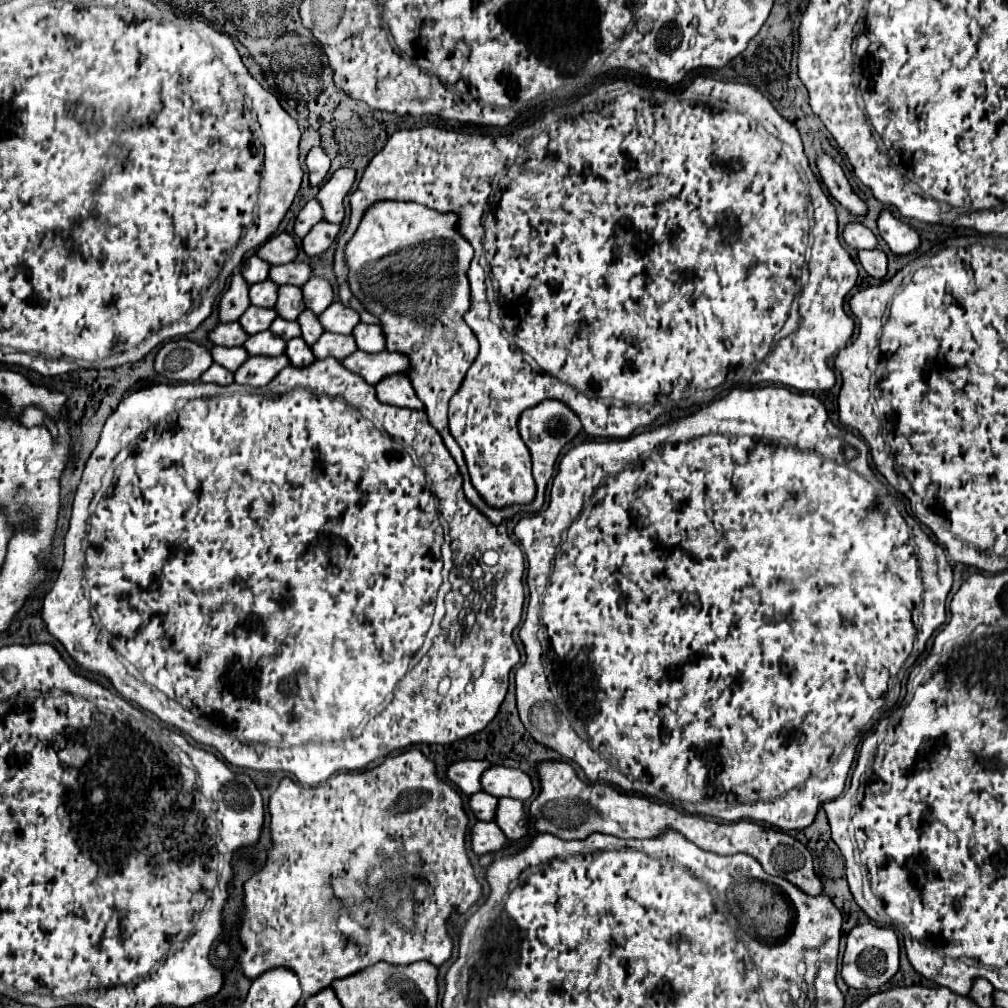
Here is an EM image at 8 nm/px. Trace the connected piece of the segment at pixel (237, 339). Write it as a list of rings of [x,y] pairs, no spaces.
[[[239,322],[219,324],[209,332],[209,340],[217,346],[241,346],[247,340],[247,334],[239,326]]]

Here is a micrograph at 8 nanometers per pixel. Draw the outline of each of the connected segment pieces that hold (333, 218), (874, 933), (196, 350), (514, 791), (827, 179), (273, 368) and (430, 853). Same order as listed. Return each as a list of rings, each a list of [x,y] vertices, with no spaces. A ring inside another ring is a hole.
[[[339,168],[331,174],[331,178],[327,182],[323,182],[323,186],[319,188],[319,192],[315,196],[315,200],[319,200],[319,204],[323,208],[323,220],[341,224],[341,220],[345,216],[343,198],[351,190],[353,180],[355,180],[355,170]]]
[[[871,922],[855,926],[847,934],[847,948],[843,954],[841,976],[851,988],[867,988],[875,990],[891,980],[891,976],[899,970],[899,942],[891,928],[881,928]]]
[[[185,338],[167,342],[155,356],[155,372],[173,382],[193,382],[211,364],[209,350]]]
[[[489,766],[487,772],[481,776],[481,788],[483,792],[489,792],[491,796],[509,796],[517,800],[527,800],[533,794],[531,778],[515,768],[505,766]]]
[[[825,152],[819,154],[819,158],[817,158],[817,170],[819,170],[819,176],[821,176],[823,184],[827,186],[829,194],[839,204],[843,204],[849,212],[853,212],[857,216],[859,214],[865,214],[865,210],[867,210],[865,202],[853,192],[849,180],[845,178],[843,168],[833,160],[833,156],[829,156]]]
[[[285,354],[281,356],[249,356],[245,364],[241,364],[235,370],[235,382],[237,384],[249,384],[249,386],[265,386],[269,384],[281,368],[289,364],[289,358]]]
[[[407,750],[407,752],[401,752],[401,754],[397,754],[397,756],[387,756],[387,758],[385,758],[385,760],[383,760],[383,762],[381,762],[381,764],[379,764],[379,766],[375,766],[375,768],[371,768],[371,769],[368,769],[368,770],[365,770],[365,771],[362,771],[362,772],[359,772],[359,773],[349,773],[349,772],[343,772],[343,773],[338,773],[338,774],[335,774],[335,775],[333,775],[333,776],[331,776],[331,780],[327,780],[327,782],[323,782],[323,784],[319,784],[319,786],[299,786],[299,784],[297,784],[297,782],[295,782],[295,780],[291,780],[291,778],[283,778],[283,780],[281,780],[281,784],[279,784],[279,788],[277,788],[277,790],[275,790],[275,792],[273,792],[273,794],[271,794],[271,798],[269,798],[269,814],[271,814],[271,838],[273,838],[273,848],[271,848],[271,850],[269,850],[269,856],[267,856],[267,864],[265,864],[265,866],[263,866],[263,868],[261,868],[261,872],[257,872],[257,874],[255,874],[255,876],[251,876],[251,878],[249,878],[249,880],[247,880],[247,882],[245,882],[245,912],[243,912],[243,924],[241,924],[241,930],[239,930],[239,940],[241,940],[241,942],[243,942],[243,948],[245,948],[245,950],[243,950],[243,952],[241,952],[241,954],[239,954],[239,962],[241,962],[241,968],[243,968],[243,972],[245,972],[245,974],[247,974],[247,976],[249,976],[249,978],[257,978],[257,976],[259,976],[259,974],[263,974],[263,972],[265,972],[265,970],[271,970],[271,968],[275,968],[275,966],[287,966],[287,968],[291,968],[291,970],[293,970],[293,972],[295,972],[295,974],[297,974],[297,976],[299,976],[299,982],[301,982],[301,988],[303,988],[303,998],[307,998],[307,996],[313,996],[313,994],[317,994],[317,992],[319,992],[319,990],[323,990],[323,988],[327,988],[327,986],[331,986],[331,982],[333,982],[333,980],[337,980],[337,978],[343,978],[343,976],[349,976],[349,974],[355,974],[355,972],[359,972],[359,970],[363,970],[363,968],[365,968],[365,966],[371,966],[371,964],[375,964],[375,962],[377,962],[377,960],[387,960],[387,962],[393,962],[393,964],[411,964],[411,962],[417,962],[417,960],[427,960],[427,962],[431,962],[431,964],[435,964],[435,966],[441,966],[441,964],[443,964],[443,962],[445,962],[445,960],[447,960],[447,958],[449,958],[449,956],[451,956],[451,950],[453,950],[453,940],[451,940],[451,936],[449,936],[449,934],[447,934],[447,924],[445,924],[445,920],[447,920],[447,916],[449,916],[449,914],[451,914],[451,912],[453,912],[453,908],[457,908],[457,910],[459,910],[459,912],[465,912],[465,910],[467,910],[467,908],[469,908],[469,906],[471,906],[471,904],[473,904],[473,902],[475,902],[475,900],[477,900],[477,898],[479,898],[479,896],[481,896],[481,884],[477,884],[477,882],[475,882],[475,874],[473,874],[473,868],[471,868],[471,864],[469,864],[469,858],[467,858],[467,852],[465,852],[465,832],[467,832],[467,814],[465,814],[465,812],[463,812],[463,804],[461,804],[461,798],[459,798],[459,794],[457,794],[457,792],[455,792],[455,790],[453,790],[453,786],[451,786],[451,784],[447,784],[447,782],[443,782],[443,780],[439,780],[439,778],[437,778],[437,774],[435,774],[435,764],[433,764],[433,762],[429,762],[429,760],[427,760],[427,758],[425,758],[425,756],[423,756],[423,754],[421,754],[421,752],[419,752],[419,750]],[[357,848],[361,848],[361,852],[362,852],[362,853],[364,853],[364,854],[365,854],[365,857],[372,857],[372,858],[373,858],[373,857],[375,857],[375,856],[376,856],[376,860],[377,860],[377,862],[376,862],[376,864],[375,864],[375,865],[377,865],[377,864],[381,864],[381,866],[383,866],[383,858],[384,858],[384,857],[385,857],[385,858],[386,858],[386,860],[385,860],[385,873],[386,873],[386,876],[388,876],[388,868],[390,868],[390,866],[391,866],[391,865],[392,865],[392,864],[398,864],[398,863],[401,863],[401,864],[404,864],[404,866],[405,866],[405,867],[406,867],[406,868],[407,868],[407,869],[408,869],[408,872],[414,872],[414,873],[419,873],[419,872],[425,872],[425,879],[424,879],[424,881],[425,881],[425,882],[424,882],[424,884],[425,884],[425,891],[426,891],[426,896],[425,896],[425,898],[423,898],[423,900],[421,900],[421,902],[419,902],[419,904],[417,904],[417,905],[415,905],[415,907],[414,907],[414,910],[403,910],[403,908],[402,908],[402,909],[400,909],[400,910],[398,910],[398,909],[399,909],[399,907],[400,907],[400,906],[401,906],[401,905],[403,905],[403,904],[404,904],[404,903],[406,903],[406,902],[409,902],[409,901],[411,901],[411,900],[412,900],[412,899],[413,899],[413,896],[414,896],[414,895],[413,895],[413,894],[414,894],[414,890],[413,890],[413,889],[411,889],[411,888],[408,888],[408,887],[407,887],[407,888],[403,888],[403,889],[400,889],[400,886],[399,886],[399,893],[398,893],[398,895],[397,895],[397,896],[396,896],[396,895],[395,895],[395,893],[394,893],[394,892],[392,892],[392,891],[391,891],[391,892],[390,892],[390,893],[389,893],[389,896],[390,896],[390,898],[385,898],[385,895],[386,895],[386,894],[387,894],[387,893],[388,893],[388,890],[393,890],[393,891],[394,891],[394,890],[397,890],[397,887],[396,887],[396,886],[394,886],[394,885],[389,885],[389,887],[388,887],[388,880],[386,880],[386,881],[385,881],[385,882],[384,882],[384,883],[382,883],[382,886],[384,886],[384,887],[383,887],[383,889],[382,889],[382,891],[381,891],[381,894],[380,894],[380,889],[381,889],[381,886],[380,886],[380,885],[379,885],[379,883],[381,883],[381,882],[382,882],[382,881],[383,881],[383,870],[381,870],[381,868],[377,868],[377,870],[375,870],[375,872],[369,872],[369,873],[368,873],[368,875],[367,875],[367,877],[366,877],[366,878],[365,878],[365,880],[363,880],[363,881],[361,881],[361,883],[360,883],[360,884],[357,884],[357,880],[348,880],[348,879],[347,879],[347,881],[345,881],[345,882],[344,882],[344,878],[343,878],[343,879],[340,879],[340,876],[341,876],[341,874],[345,874],[345,872],[347,872],[347,870],[349,870],[349,860],[351,860],[351,858],[353,858],[353,856],[355,856],[355,850],[357,850]],[[409,854],[419,854],[419,858],[421,858],[421,866],[418,866],[418,867],[411,867],[411,866],[409,866],[409,865],[408,865],[408,864],[407,864],[407,856],[409,856]],[[379,895],[381,895],[381,901],[382,901],[382,900],[383,900],[383,901],[385,901],[385,909],[384,909],[384,911],[383,911],[383,914],[382,914],[382,916],[383,916],[383,919],[384,919],[384,920],[383,920],[383,921],[384,921],[384,922],[385,922],[385,923],[383,923],[383,922],[377,922],[377,923],[379,923],[379,924],[374,924],[374,919],[373,919],[373,923],[372,923],[372,926],[371,926],[371,928],[367,928],[367,930],[364,930],[364,929],[362,929],[362,928],[361,928],[361,927],[360,927],[360,925],[359,925],[359,924],[358,924],[358,923],[353,923],[353,922],[354,922],[354,920],[353,920],[353,918],[352,918],[352,917],[350,917],[350,916],[348,916],[348,915],[345,915],[345,913],[346,913],[346,911],[347,911],[347,910],[348,910],[348,908],[349,908],[349,907],[351,907],[351,906],[352,906],[352,905],[354,905],[354,904],[362,904],[362,903],[363,903],[363,902],[367,902],[367,901],[371,901],[371,900],[372,900],[372,899],[377,899],[377,898],[369,898],[369,897],[379,897]]]

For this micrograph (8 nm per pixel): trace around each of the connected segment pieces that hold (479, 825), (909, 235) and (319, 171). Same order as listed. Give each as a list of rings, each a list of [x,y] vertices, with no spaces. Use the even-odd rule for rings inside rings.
[[[477,820],[471,826],[471,848],[475,854],[499,852],[501,848],[505,848],[505,844],[507,844],[507,838],[495,822]]]
[[[883,210],[879,214],[877,228],[893,254],[909,254],[919,248],[919,234],[911,226],[897,220],[891,210]]]
[[[315,146],[315,148],[309,150],[309,154],[305,158],[305,166],[307,166],[307,172],[309,172],[311,186],[317,186],[317,184],[323,182],[323,178],[329,172],[329,164],[331,164],[331,160],[327,158],[327,154],[323,152],[321,146]]]

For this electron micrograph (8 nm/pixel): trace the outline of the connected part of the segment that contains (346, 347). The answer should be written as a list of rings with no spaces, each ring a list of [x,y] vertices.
[[[323,332],[323,336],[311,346],[315,358],[333,356],[337,360],[343,360],[345,356],[353,354],[357,350],[353,336],[339,336],[333,332]]]

